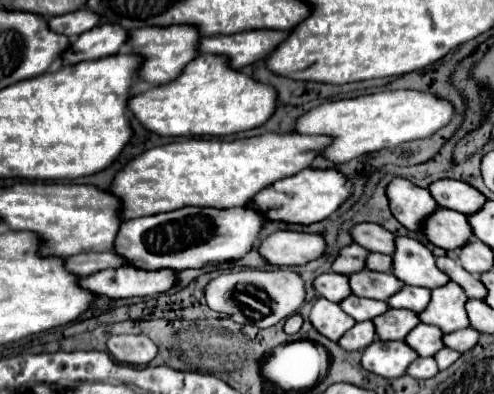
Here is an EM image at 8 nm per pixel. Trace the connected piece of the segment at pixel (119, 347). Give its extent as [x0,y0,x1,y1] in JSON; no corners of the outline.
[107,334,157,364]

